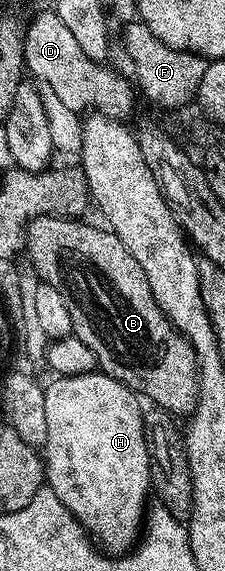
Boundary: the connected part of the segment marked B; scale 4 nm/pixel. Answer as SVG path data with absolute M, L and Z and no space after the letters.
M54 214L39 216L26 229L24 253L29 254L29 262L38 274L38 279L63 292L67 304L73 310L73 334L83 340L91 352L95 352L98 367L104 373L122 382L142 399L150 398L153 401L150 403L156 409L166 410L174 416L193 413L199 396L195 352L159 308L139 260L127 252L112 230L100 230L76 218L57 218Z

